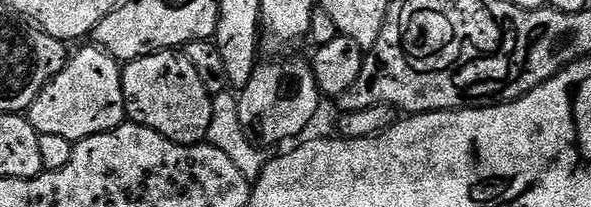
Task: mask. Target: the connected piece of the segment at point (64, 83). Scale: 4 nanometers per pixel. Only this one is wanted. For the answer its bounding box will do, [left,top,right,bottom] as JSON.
[27,44,126,143]

